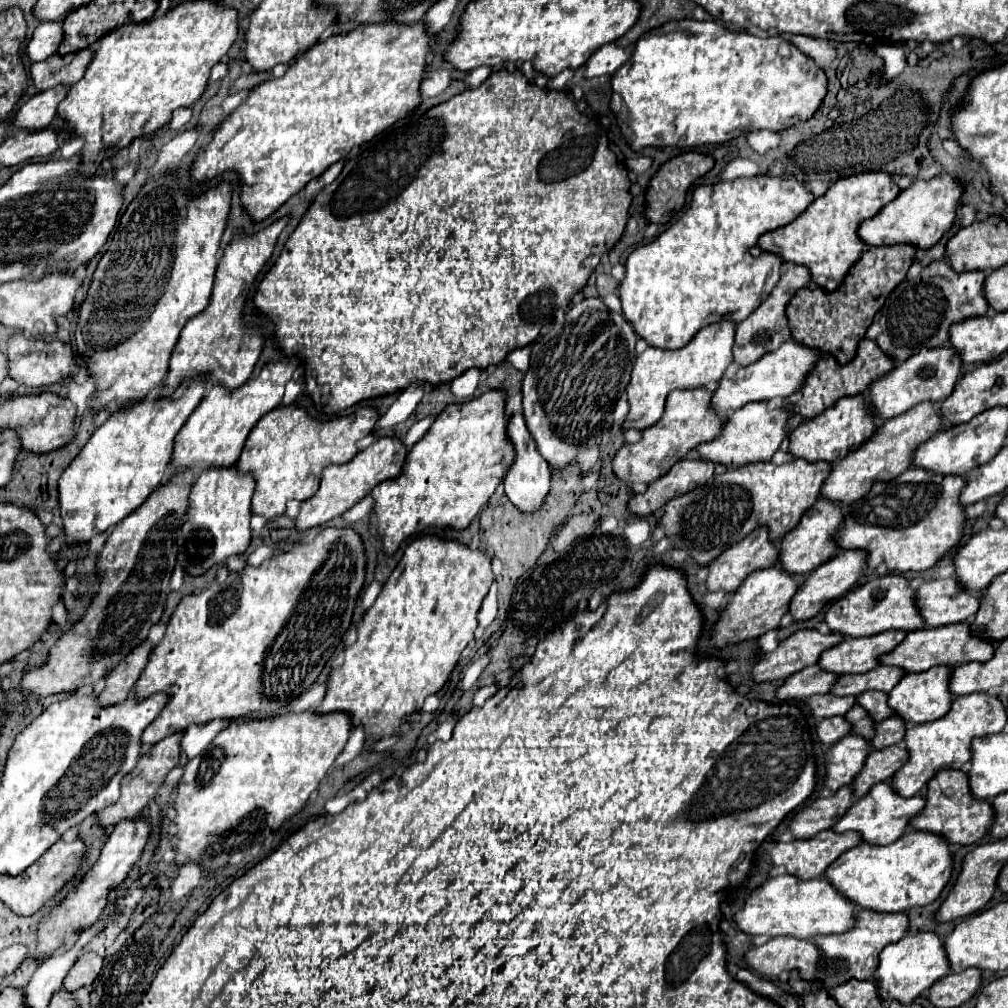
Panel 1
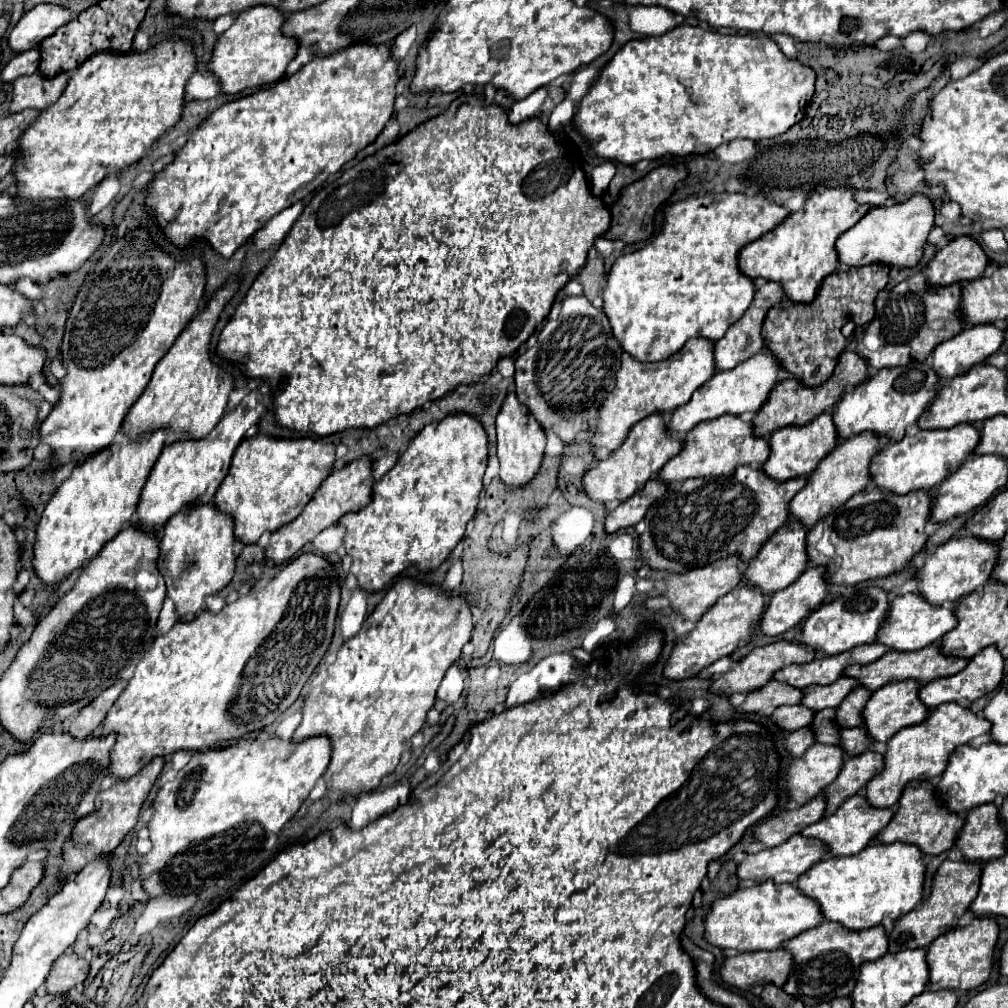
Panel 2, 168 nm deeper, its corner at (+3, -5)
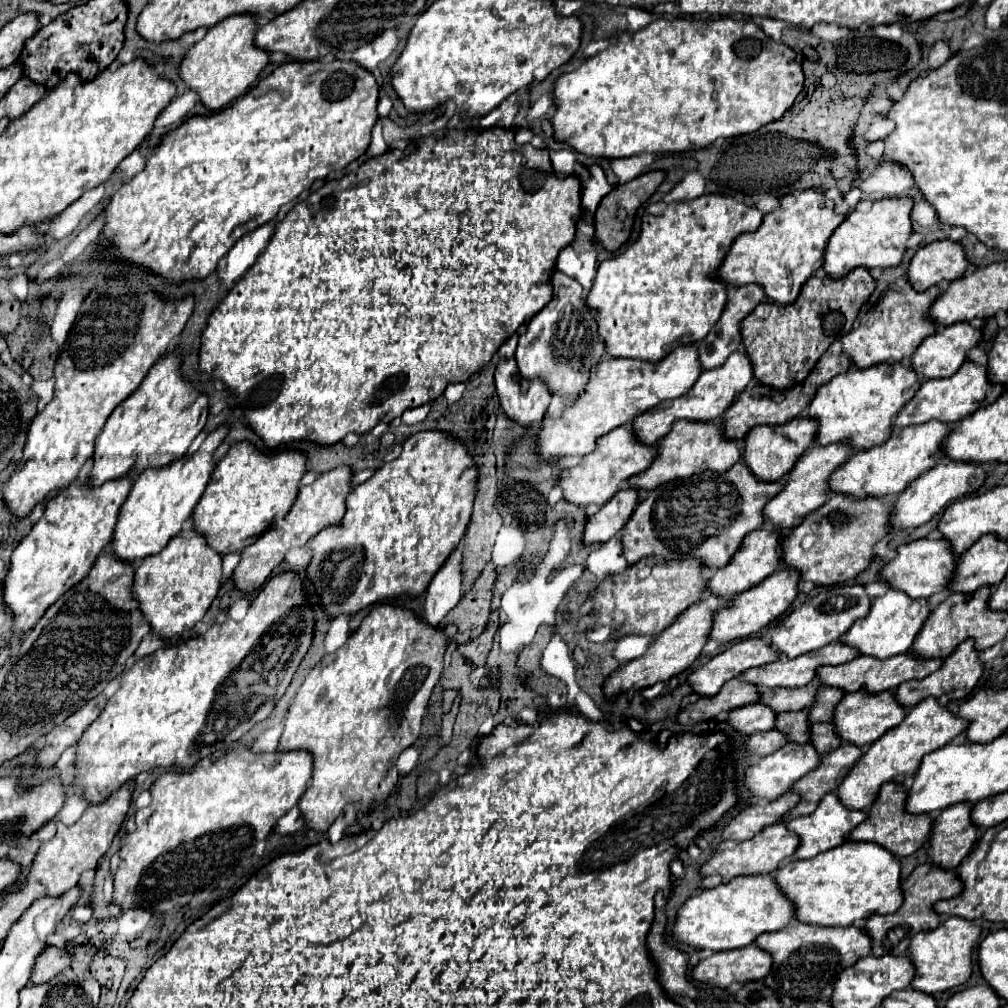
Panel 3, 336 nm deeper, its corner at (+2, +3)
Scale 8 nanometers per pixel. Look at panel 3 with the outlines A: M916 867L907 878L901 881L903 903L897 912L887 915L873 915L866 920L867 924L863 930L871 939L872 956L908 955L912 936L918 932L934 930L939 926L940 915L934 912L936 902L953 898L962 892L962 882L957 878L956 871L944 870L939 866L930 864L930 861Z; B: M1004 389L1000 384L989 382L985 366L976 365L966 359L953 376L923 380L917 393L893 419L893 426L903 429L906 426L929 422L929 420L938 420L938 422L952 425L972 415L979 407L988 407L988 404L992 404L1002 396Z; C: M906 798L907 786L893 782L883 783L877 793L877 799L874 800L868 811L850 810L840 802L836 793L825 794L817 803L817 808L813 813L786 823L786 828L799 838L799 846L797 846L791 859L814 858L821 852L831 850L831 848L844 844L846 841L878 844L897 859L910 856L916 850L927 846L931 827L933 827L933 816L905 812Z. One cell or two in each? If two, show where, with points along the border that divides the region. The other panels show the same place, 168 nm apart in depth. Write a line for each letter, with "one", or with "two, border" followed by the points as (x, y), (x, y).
A: one
B: one
C: two, border (867, 811), (866, 817), (845, 837), (846, 840)

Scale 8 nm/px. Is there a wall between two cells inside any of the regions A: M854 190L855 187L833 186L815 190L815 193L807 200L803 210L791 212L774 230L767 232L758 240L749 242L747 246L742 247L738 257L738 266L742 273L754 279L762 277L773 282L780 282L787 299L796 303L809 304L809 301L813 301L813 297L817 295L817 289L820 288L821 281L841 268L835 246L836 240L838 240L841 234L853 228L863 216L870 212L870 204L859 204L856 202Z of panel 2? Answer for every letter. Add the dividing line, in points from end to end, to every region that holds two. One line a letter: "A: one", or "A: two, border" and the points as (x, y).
A: one

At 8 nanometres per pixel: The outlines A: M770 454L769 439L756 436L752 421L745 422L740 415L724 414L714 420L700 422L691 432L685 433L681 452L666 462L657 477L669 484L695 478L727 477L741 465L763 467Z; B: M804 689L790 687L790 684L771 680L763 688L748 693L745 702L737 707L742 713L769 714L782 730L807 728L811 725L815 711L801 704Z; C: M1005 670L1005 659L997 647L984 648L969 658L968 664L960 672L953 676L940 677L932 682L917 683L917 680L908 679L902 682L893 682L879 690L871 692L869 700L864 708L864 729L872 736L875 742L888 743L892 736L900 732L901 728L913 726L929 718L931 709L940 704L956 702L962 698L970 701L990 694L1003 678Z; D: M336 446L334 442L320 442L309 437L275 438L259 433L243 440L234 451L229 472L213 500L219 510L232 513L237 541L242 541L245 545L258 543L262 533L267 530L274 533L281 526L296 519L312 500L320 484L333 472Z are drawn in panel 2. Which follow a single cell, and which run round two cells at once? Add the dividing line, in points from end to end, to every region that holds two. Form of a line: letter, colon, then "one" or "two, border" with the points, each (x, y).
A: one
B: two, border (800, 704), (779, 705), (769, 714)
C: two, border (924, 684), (920, 688), (918, 695), (919, 699), (930, 709)
D: one

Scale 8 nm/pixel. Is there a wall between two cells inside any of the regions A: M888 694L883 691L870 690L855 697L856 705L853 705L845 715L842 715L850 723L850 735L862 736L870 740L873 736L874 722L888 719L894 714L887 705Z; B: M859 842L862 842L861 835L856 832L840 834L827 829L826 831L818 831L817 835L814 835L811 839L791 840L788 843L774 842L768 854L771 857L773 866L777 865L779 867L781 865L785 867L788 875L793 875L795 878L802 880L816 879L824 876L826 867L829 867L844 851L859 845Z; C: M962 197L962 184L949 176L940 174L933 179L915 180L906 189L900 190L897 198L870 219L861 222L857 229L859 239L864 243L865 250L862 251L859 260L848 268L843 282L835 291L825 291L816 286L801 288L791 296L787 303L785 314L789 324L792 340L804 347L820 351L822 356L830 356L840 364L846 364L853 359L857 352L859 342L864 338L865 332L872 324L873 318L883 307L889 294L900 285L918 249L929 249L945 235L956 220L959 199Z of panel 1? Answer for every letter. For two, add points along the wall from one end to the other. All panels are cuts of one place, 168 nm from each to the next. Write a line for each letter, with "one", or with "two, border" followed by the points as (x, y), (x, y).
A: two, border (856, 704), (859, 704), (874, 721)
B: one
C: two, border (865, 247), (867, 245), (905, 242), (911, 244), (916, 249)

